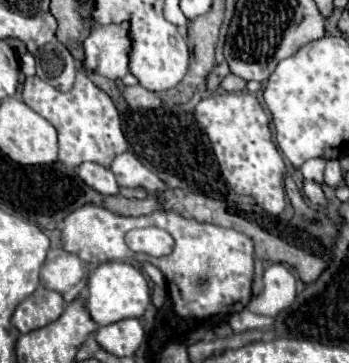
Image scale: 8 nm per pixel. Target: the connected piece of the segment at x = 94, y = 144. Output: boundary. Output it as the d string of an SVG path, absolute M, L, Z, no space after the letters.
M84 69L78 71L78 83L68 93L46 85L40 77L26 77L22 85L22 97L30 109L50 121L58 131L58 161L64 163L64 167L74 171L80 167L80 163L92 161L110 169L114 157L128 151L128 141L122 133L122 121L112 99L86 77Z

